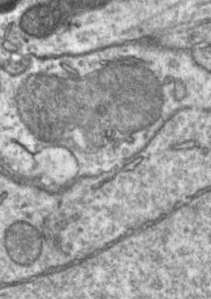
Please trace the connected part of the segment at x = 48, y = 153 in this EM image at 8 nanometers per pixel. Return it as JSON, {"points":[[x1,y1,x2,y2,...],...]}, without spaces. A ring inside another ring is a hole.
{"points":[[47,146,36,153,40,157,39,161,36,161,37,175,41,175,39,181,26,181,24,184,35,185,48,191,58,191,55,189,63,189,70,183,78,180,79,165,78,161,73,153,65,146]]}

